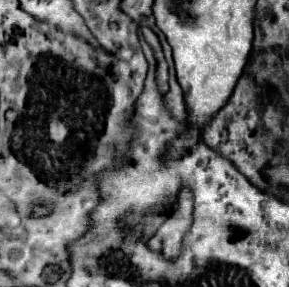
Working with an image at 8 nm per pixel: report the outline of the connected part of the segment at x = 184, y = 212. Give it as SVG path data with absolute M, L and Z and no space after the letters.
M184 189L180 193L180 203L178 203L178 211L172 213L172 217L168 217L164 221L164 225L156 231L156 235L150 239L150 249L162 253L166 259L176 259L180 253L180 241L184 237L186 231L186 217L192 215L192 193L188 189Z

